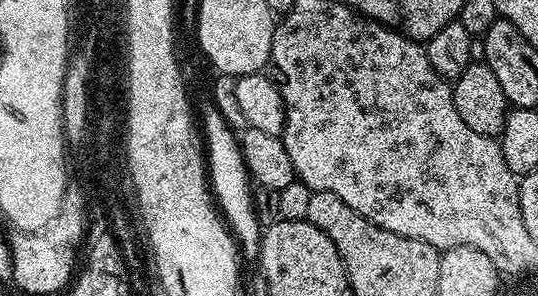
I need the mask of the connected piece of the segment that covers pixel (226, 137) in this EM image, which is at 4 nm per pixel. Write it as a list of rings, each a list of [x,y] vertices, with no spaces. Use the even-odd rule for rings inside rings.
[[[205,97],[199,107],[199,117],[205,123],[203,139],[205,142],[207,177],[210,182],[211,191],[216,204],[228,225],[234,233],[236,242],[242,249],[242,256],[256,260],[260,256],[260,240],[263,232],[258,223],[258,217],[254,213],[253,192],[246,165],[243,163],[240,140],[236,132],[220,115],[214,107],[212,98]]]

